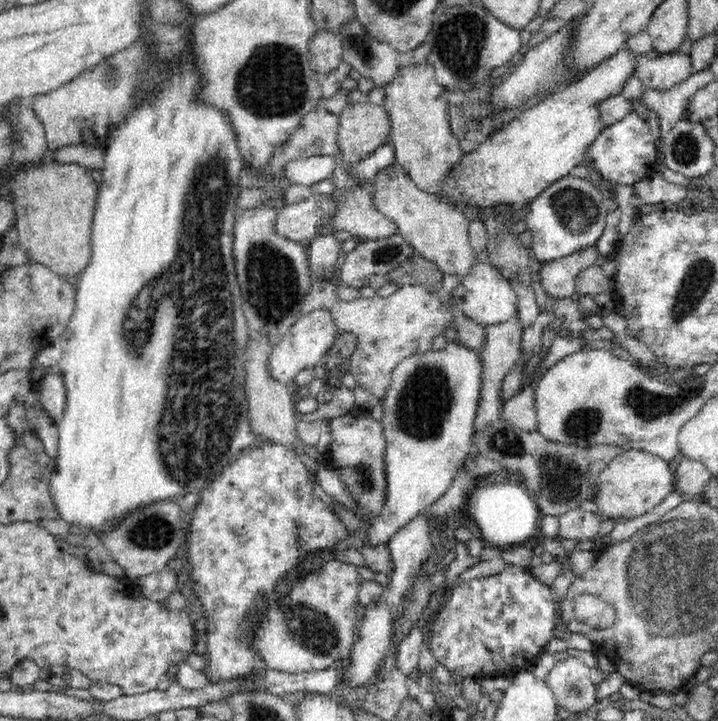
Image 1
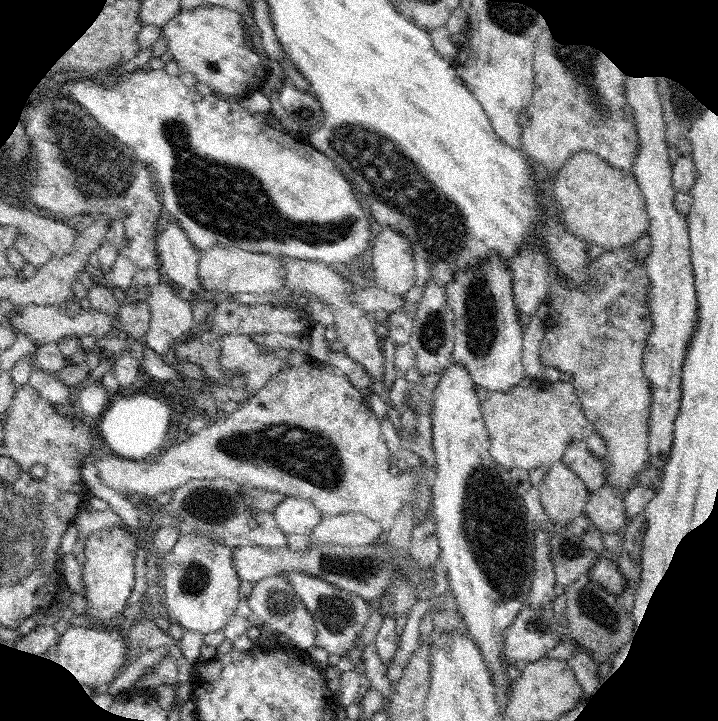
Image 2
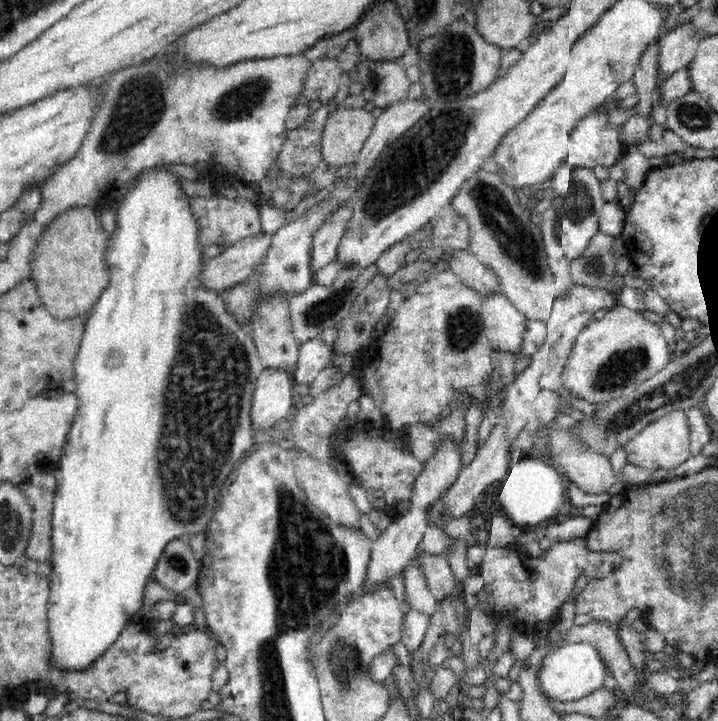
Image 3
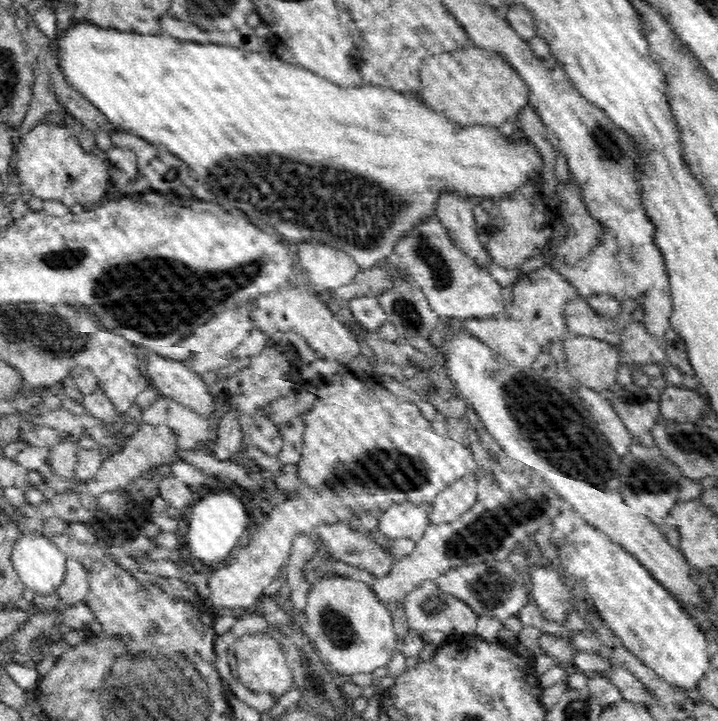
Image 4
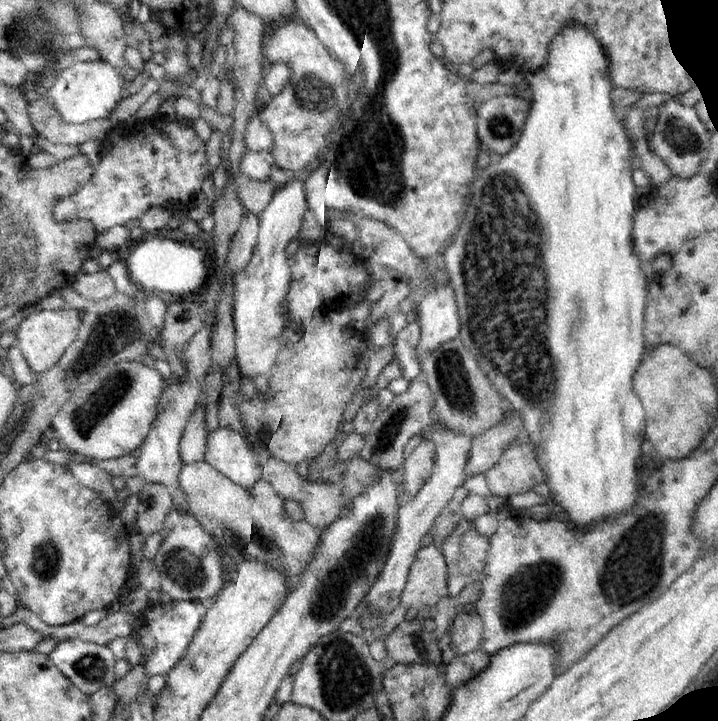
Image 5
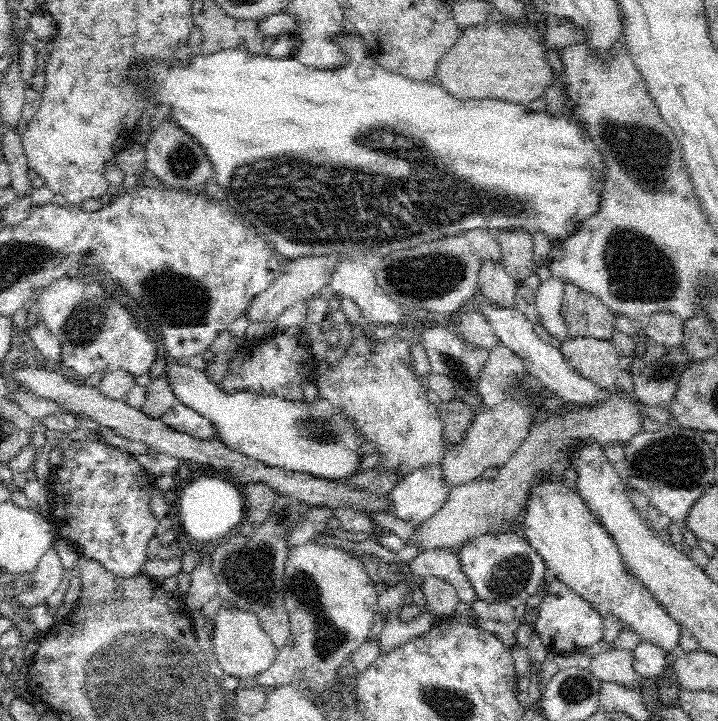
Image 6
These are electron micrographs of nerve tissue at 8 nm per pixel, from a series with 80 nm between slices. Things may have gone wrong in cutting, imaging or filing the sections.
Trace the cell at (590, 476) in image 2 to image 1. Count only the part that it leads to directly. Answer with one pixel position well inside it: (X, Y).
(317, 134)

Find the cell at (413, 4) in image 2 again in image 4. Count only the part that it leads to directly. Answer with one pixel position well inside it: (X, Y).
(215, 3)

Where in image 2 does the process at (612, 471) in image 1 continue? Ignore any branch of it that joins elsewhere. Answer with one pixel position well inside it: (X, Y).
(109, 573)

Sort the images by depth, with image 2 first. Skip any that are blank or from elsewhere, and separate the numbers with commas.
2, 4, 3, 5, 6, 1

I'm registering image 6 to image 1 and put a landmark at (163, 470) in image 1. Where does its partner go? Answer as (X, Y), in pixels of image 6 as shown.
(247, 166)

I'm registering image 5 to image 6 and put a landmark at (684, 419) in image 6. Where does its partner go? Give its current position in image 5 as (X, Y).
(393, 680)

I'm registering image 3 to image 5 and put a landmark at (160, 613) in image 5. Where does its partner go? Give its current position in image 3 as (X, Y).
(605, 152)

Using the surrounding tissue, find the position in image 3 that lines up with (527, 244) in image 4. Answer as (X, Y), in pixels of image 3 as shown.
(233, 203)

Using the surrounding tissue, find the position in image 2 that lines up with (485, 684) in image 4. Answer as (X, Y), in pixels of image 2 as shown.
(286, 695)

